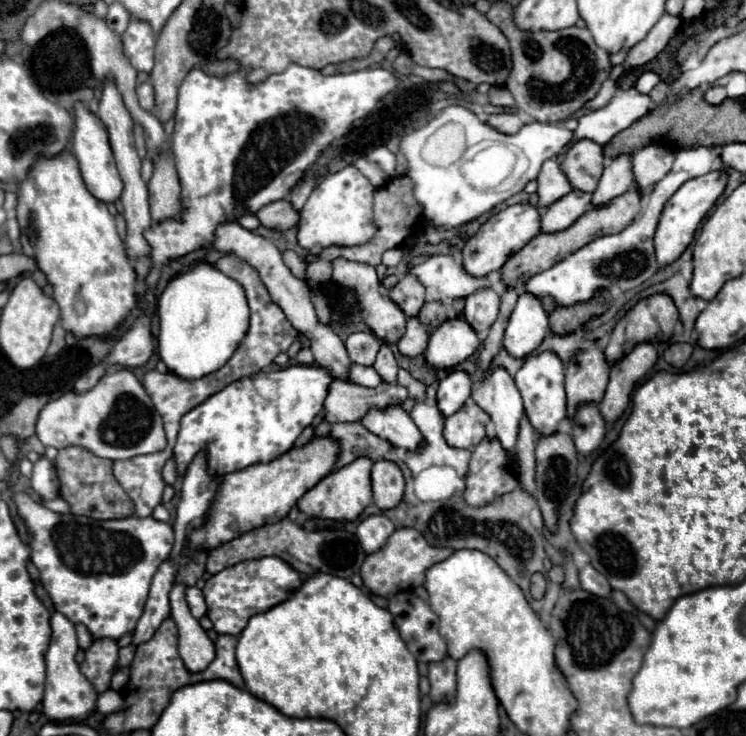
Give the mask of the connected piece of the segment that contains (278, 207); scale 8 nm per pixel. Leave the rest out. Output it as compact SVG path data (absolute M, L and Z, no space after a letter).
M289 201L269 203L261 211L257 211L255 215L261 221L261 225L271 227L271 229L279 229L279 231L285 231L299 221L299 215L297 215L297 211L293 211Z

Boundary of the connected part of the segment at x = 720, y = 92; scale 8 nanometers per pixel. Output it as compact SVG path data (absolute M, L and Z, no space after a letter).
M711 87L705 91L705 101L709 105L721 105L727 99L727 93L723 87Z

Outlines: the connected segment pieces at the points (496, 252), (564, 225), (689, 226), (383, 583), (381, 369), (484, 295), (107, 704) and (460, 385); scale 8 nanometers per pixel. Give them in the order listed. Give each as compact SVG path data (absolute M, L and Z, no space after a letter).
M525 203L525 205L511 205L503 209L501 213L489 217L479 231L465 243L463 247L463 269L471 277L485 277L491 271L499 271L503 263L523 249L535 235L539 235L539 213L537 207Z
M571 191L555 201L541 219L541 233L557 233L569 229L591 207L591 193Z
M713 171L695 179L689 179L679 187L679 191L665 203L665 209L661 213L657 231L655 231L655 255L661 267L677 261L681 253L687 249L687 245L693 241L693 235L701 223L701 219L707 215L707 211L713 207L717 197L725 189L727 175L723 171Z
M397 529L389 537L387 545L381 551L367 555L367 559L365 559L363 567L361 567L361 579L363 579L363 585L373 595L391 597L391 595L395 595L399 591L407 591L407 589L415 589L415 587L425 585L427 569L433 567L435 563L445 561L451 553L453 551L431 547L423 539L423 535L419 535L419 531L415 531L415 529Z
M381 345L379 353L377 353L377 361L373 365L373 369L379 373L379 377L385 381L385 383L395 383L397 381L397 361L395 361L395 355L391 351L389 345Z
M481 289L477 293L471 293L465 299L465 311L463 319L475 329L479 339L483 341L487 331L491 329L493 321L497 319L499 313L499 297L493 289Z
M109 689L109 691L101 693L97 699L97 711L103 715L115 713L115 711L119 711L119 707L123 707L123 695L119 691Z
M451 371L437 389L437 407L443 417L457 413L471 397L471 377L465 371Z

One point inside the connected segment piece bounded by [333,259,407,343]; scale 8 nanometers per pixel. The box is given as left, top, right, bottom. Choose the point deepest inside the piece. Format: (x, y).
(385, 318)

